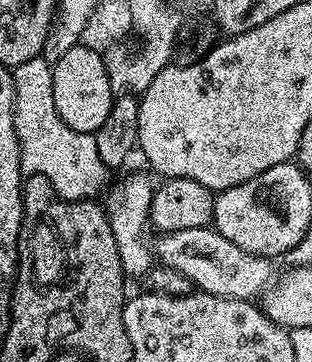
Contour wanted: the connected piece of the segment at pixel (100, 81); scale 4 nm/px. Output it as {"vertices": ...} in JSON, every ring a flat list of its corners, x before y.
{"vertices":[[81,45,74,46,52,63,52,97,56,101,56,113,72,129,80,133,95,133,108,118,116,95,109,87,108,69,103,52]]}

